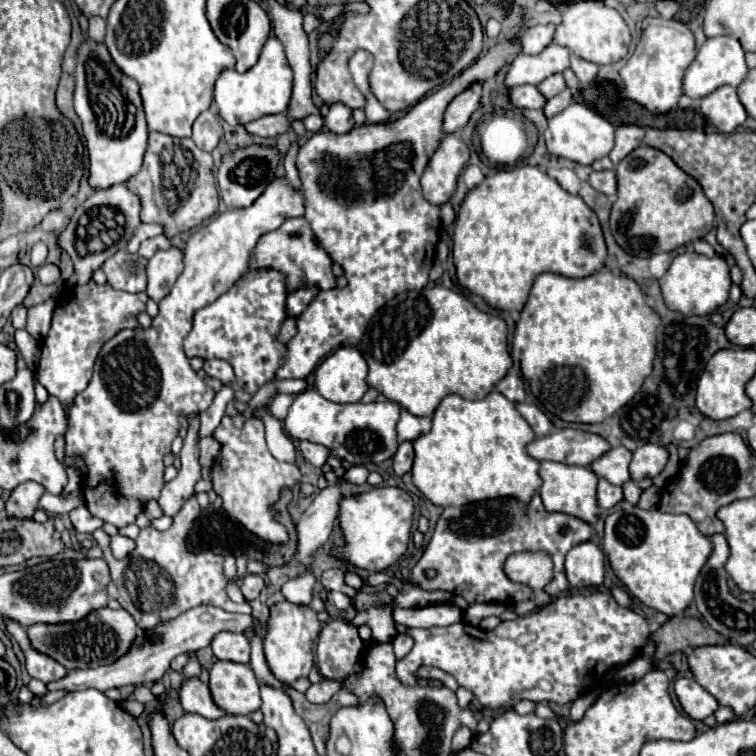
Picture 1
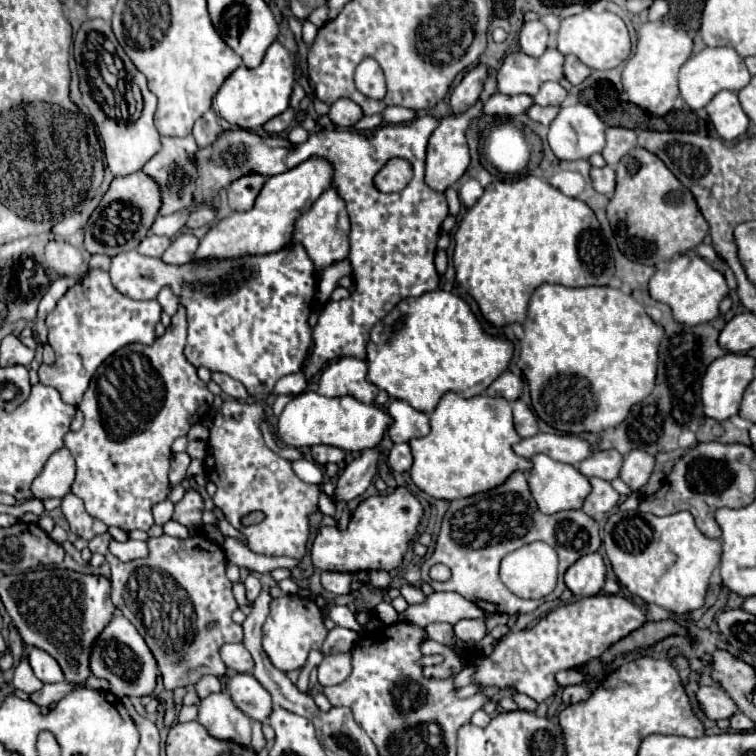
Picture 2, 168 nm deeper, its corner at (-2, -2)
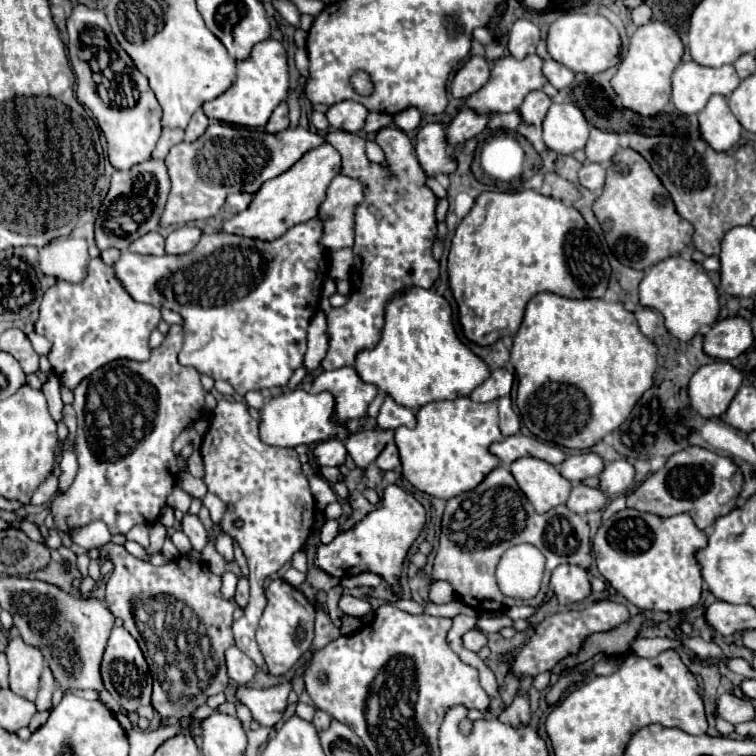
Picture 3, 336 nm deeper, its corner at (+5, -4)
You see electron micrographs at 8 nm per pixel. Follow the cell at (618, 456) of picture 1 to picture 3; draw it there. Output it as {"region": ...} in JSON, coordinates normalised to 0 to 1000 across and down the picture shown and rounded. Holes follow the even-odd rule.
{"region":[[[775,598],[767,603],[751,603],[746,614],[738,616],[738,622],[754,638],[765,638],[780,630],[794,630],[799,622],[799,608],[786,598]]]}

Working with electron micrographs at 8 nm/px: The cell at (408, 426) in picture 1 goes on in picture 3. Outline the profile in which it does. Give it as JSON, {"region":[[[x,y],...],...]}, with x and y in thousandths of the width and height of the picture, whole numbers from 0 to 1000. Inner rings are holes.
{"region":[[[511,524],[503,545],[500,545],[500,566],[503,569],[524,569],[529,563],[537,563],[537,566],[548,566],[550,563],[550,550],[542,540],[537,537],[529,537],[524,534],[516,524]]]}

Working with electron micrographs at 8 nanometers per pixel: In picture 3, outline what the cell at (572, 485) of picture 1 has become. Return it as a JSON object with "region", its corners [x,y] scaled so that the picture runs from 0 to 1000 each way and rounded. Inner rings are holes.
{"region":[[[696,603],[683,608],[675,622],[688,648],[696,653],[712,680],[749,667],[757,640],[746,630],[741,630],[735,616],[714,606]]]}

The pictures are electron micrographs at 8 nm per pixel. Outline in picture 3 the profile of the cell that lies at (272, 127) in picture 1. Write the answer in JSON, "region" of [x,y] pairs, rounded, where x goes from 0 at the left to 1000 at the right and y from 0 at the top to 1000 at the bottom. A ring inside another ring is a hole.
{"region":[[[373,135],[365,146],[362,146],[362,151],[357,153],[357,159],[354,159],[354,164],[352,164],[352,172],[357,175],[357,177],[365,177],[365,175],[373,175],[373,172],[378,172],[381,169],[381,140],[378,140],[378,135]]]}

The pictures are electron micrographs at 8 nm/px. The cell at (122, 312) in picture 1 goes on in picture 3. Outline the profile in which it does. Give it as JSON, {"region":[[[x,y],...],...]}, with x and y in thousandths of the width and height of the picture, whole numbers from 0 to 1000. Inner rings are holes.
{"region":[[[124,341],[116,349],[116,365],[108,373],[74,373],[61,384],[45,437],[69,452],[63,468],[66,484],[79,500],[79,508],[98,516],[127,487],[148,476],[196,476],[196,444],[209,426],[212,410],[198,402],[177,399],[148,365],[148,352]]]}

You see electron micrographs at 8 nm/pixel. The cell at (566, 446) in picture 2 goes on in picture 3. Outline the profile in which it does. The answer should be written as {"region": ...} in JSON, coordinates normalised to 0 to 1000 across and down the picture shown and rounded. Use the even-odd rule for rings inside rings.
{"region":[[[693,574],[672,577],[664,585],[651,587],[648,598],[656,601],[667,616],[675,616],[680,608],[693,606],[693,603],[706,603],[706,606],[722,608],[733,616],[741,616],[749,608],[749,601],[738,590],[701,579],[701,577],[693,577]]]}

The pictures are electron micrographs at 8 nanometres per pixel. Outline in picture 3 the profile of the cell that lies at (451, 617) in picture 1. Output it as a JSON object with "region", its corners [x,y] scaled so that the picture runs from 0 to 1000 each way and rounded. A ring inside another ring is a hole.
{"region":[[[452,788],[450,796],[447,796],[447,804],[450,804],[455,812],[468,815],[468,817],[481,817],[481,815],[492,812],[492,802],[487,799],[487,807],[481,810],[481,807],[479,807],[479,804],[481,804],[481,794],[468,791],[468,788]]]}

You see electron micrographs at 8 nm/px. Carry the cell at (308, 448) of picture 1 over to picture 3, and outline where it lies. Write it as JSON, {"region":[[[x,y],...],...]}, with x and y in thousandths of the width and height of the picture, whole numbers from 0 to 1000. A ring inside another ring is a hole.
{"region":[[[431,582],[423,585],[415,595],[413,595],[413,611],[426,619],[426,616],[450,616],[458,608],[458,593],[455,585],[450,582]]]}

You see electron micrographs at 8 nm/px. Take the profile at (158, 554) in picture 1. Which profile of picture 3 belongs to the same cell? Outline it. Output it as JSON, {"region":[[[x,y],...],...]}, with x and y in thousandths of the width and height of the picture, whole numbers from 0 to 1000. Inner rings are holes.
{"region":[[[151,717],[116,728],[116,735],[122,741],[140,735],[151,746],[140,770],[138,796],[185,852],[204,897],[201,934],[214,950],[254,944],[275,921],[299,913],[296,860],[310,852],[310,799],[294,791],[291,762],[280,759],[270,743],[257,743],[246,735],[225,741],[217,749],[201,749],[198,743],[175,738],[164,722],[153,722]]]}

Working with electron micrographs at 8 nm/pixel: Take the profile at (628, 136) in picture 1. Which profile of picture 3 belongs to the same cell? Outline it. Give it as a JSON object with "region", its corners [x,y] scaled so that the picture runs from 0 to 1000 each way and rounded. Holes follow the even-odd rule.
{"region":[[[783,169],[778,190],[775,190],[778,212],[788,214],[788,217],[807,214],[817,198],[817,183],[820,180],[815,175],[799,175],[799,172]]]}

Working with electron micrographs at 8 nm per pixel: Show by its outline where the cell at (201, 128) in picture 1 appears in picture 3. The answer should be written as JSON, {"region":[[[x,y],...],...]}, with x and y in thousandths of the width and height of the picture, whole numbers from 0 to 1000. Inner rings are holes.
{"region":[[[262,146],[262,148],[254,153],[254,159],[251,159],[249,169],[246,169],[246,183],[243,183],[243,188],[257,188],[257,185],[262,185],[262,183],[272,175],[272,169],[275,169],[275,156],[272,156],[272,151],[270,151],[267,146]]]}

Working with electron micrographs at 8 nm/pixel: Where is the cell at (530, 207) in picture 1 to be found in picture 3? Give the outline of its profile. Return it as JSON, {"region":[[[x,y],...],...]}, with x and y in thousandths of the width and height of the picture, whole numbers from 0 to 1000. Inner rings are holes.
{"region":[[[646,251],[630,262],[622,283],[611,288],[601,307],[593,336],[593,365],[616,447],[635,458],[646,458],[685,437],[696,399],[712,386],[730,386],[749,394],[796,394],[807,368],[807,349],[788,307],[762,275],[749,272],[735,262],[717,259],[709,251]]]}

